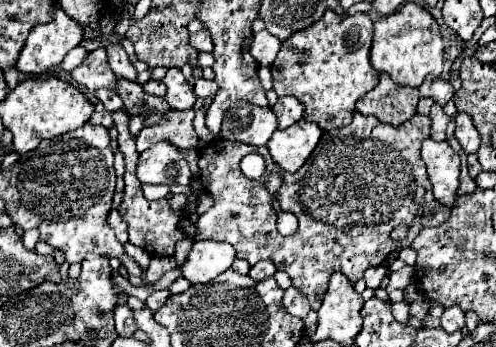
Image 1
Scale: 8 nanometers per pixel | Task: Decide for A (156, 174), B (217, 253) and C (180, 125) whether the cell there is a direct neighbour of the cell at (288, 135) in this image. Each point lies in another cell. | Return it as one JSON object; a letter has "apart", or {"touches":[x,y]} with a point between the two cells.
{"A":"apart","B":"apart","C":"apart"}

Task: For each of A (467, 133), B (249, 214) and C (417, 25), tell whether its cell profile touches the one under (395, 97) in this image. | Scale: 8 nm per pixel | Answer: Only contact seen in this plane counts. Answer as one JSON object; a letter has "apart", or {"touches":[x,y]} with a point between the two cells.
{"A":"apart","B":{"touches":[381,121]},"C":{"touches":[397,83]}}

